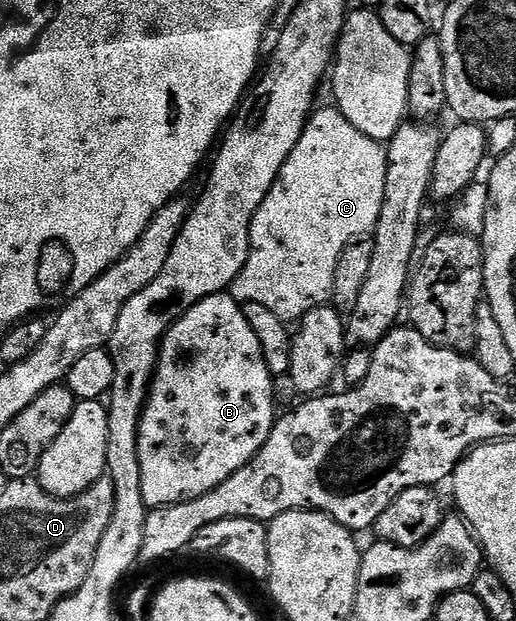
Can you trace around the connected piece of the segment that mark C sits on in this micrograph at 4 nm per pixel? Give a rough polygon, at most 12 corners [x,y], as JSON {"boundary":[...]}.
{"boundary":[[315,109],[230,297],[287,324],[373,235],[386,146]]}

